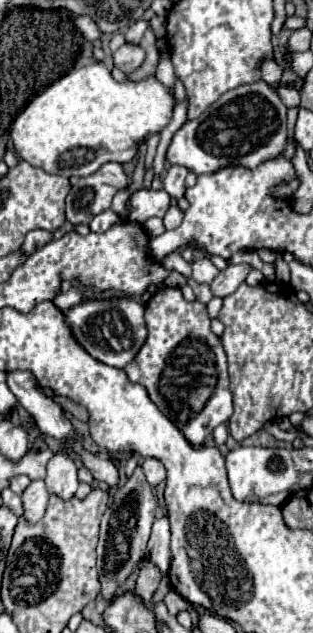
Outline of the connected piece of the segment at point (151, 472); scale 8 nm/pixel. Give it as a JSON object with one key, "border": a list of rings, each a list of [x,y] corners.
{"border":[[[144,459],[142,469],[144,469],[144,475],[152,487],[156,487],[160,481],[166,479],[166,467],[158,459]]]}

